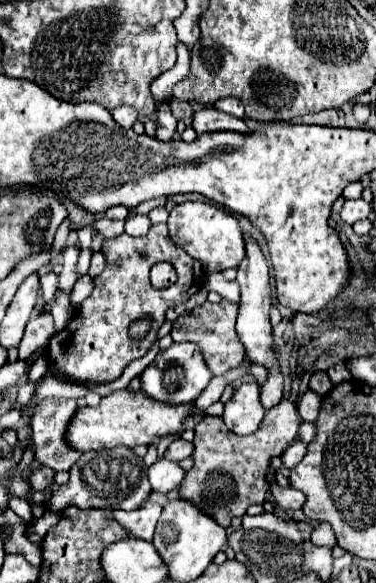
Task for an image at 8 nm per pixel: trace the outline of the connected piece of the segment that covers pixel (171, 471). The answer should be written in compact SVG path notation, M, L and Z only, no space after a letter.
M159 459L155 465L149 467L149 483L151 491L155 493L169 493L179 487L185 471L177 463L169 463L167 459Z

